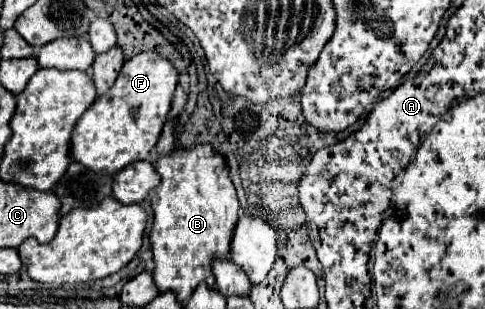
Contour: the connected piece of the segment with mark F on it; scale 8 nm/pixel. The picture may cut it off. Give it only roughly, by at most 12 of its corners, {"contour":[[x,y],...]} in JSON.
{"contour":[[129,58],[75,124],[73,158],[109,176],[147,160],[179,72]]}

